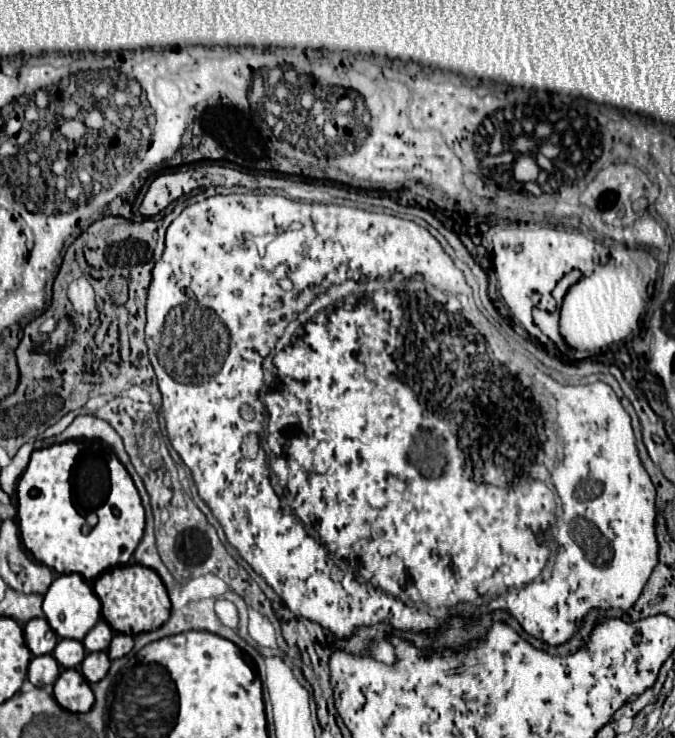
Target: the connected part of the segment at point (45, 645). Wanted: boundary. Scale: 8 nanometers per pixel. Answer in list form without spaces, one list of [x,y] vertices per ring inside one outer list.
[[[33,618],[25,624],[25,642],[33,656],[51,654],[57,646],[57,634],[51,630],[45,618]]]

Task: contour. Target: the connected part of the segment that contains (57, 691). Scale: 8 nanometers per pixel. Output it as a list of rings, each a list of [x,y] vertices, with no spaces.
[[[63,670],[55,682],[53,696],[57,704],[69,712],[89,712],[95,700],[89,684],[77,670]]]

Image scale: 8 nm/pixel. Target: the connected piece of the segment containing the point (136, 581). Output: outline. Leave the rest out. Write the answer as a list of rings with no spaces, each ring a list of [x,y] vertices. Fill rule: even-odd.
[[[139,564],[117,566],[117,568],[105,572],[103,576],[99,576],[95,580],[93,590],[101,600],[103,618],[105,618],[105,622],[109,622],[113,632],[135,636],[141,632],[151,632],[151,630],[161,628],[165,624],[165,620],[169,618],[171,602],[167,598],[167,590],[165,590],[161,578],[151,568],[145,568]]]

